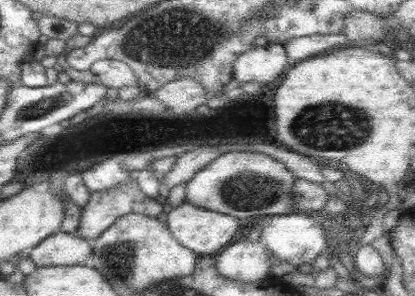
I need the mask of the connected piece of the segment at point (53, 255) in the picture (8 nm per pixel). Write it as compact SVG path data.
M57 231L32 247L28 257L37 268L84 265L91 250L90 242L79 236Z

